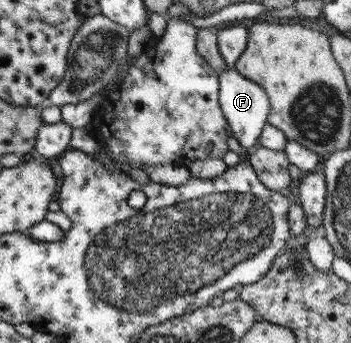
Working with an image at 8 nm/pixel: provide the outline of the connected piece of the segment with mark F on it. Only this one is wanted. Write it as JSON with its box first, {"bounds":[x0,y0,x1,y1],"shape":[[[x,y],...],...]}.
{"bounds":[217,68,269,155],"shape":[[[233,68],[218,74],[217,81],[217,103],[223,119],[227,122],[232,138],[236,139],[247,155],[255,147],[262,127],[266,125],[269,102],[259,86],[241,77]]]}

